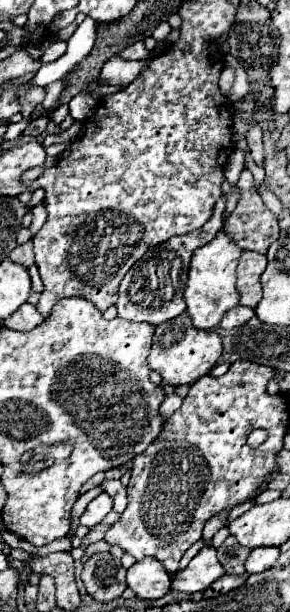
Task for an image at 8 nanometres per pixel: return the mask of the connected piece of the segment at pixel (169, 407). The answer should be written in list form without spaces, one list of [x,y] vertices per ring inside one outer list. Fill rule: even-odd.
[[[179,394],[167,396],[165,402],[161,404],[161,416],[163,418],[169,418],[177,408],[181,408],[181,404],[183,404],[183,396],[179,396]]]

